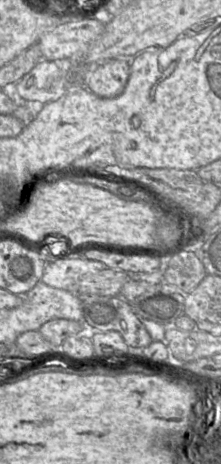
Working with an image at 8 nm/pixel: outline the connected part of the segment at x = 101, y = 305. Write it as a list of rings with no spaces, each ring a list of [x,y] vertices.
[[[79,295],[83,324],[90,333],[117,331],[128,347],[145,348],[153,340],[129,302],[121,296]]]

